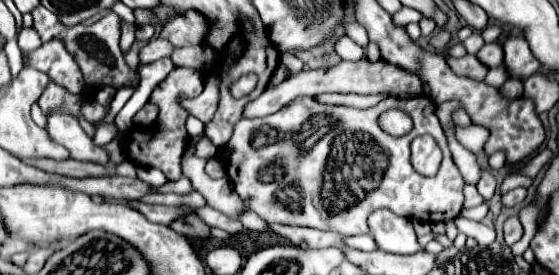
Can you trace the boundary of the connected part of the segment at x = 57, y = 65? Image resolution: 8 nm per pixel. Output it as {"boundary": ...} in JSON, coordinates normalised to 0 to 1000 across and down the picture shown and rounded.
{"boundary":[[[107,149],[79,156],[72,178],[57,185],[54,207],[54,244],[82,265],[93,295],[107,302],[111,316],[122,316],[129,338],[147,338],[150,331],[150,280],[143,265],[143,244],[136,244],[136,222],[129,200],[114,185],[114,164]]]}

